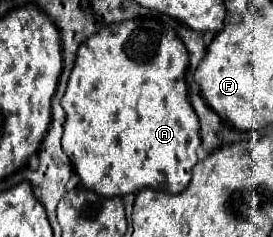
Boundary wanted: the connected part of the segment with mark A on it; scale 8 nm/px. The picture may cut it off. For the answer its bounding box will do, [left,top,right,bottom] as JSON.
[62,18,200,198]

